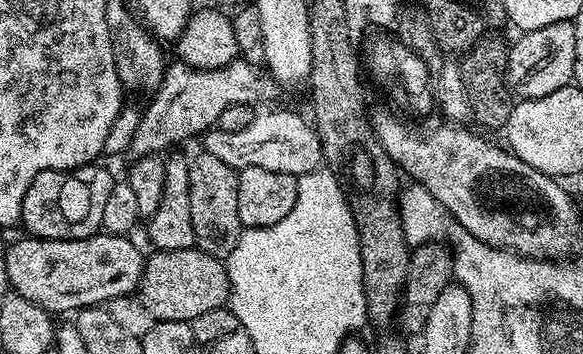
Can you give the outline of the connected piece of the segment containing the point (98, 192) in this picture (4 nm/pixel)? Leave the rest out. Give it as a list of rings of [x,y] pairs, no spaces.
[[[89,164],[79,167],[78,172],[67,170],[42,170],[26,188],[26,196],[22,200],[20,222],[33,238],[49,238],[50,240],[71,240],[72,238],[88,238],[102,227],[102,211],[106,209],[106,199],[110,196],[114,185],[114,177],[101,164]]]

